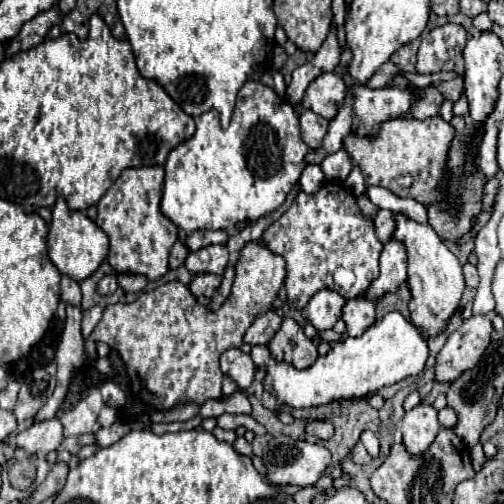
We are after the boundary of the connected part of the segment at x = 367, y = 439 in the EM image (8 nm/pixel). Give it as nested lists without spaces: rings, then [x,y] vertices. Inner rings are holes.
[[[361,433],[361,443],[365,445],[365,449],[369,451],[371,457],[375,457],[379,453],[379,441],[373,433]]]

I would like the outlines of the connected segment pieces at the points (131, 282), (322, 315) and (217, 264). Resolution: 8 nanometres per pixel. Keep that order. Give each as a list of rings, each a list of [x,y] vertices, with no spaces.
[[[121,273],[117,277],[117,283],[125,293],[139,293],[139,291],[145,289],[145,285],[149,281],[145,277],[141,277],[141,275],[125,275],[125,273]]]
[[[321,289],[319,293],[315,293],[311,297],[307,307],[303,309],[303,315],[305,315],[305,319],[309,319],[313,323],[313,327],[317,331],[325,331],[325,329],[331,329],[339,321],[345,303],[347,303],[347,299],[339,291]]]
[[[209,245],[199,251],[191,251],[185,259],[185,267],[189,273],[213,273],[223,275],[227,267],[227,247],[225,245]]]

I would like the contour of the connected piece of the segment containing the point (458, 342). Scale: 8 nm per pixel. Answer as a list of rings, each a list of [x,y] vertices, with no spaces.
[[[471,315],[453,331],[445,347],[437,355],[435,379],[455,381],[467,369],[473,369],[491,343],[491,319],[487,315]]]

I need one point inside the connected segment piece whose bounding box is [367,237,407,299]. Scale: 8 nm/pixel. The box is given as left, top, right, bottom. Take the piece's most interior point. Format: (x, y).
(394, 257)

